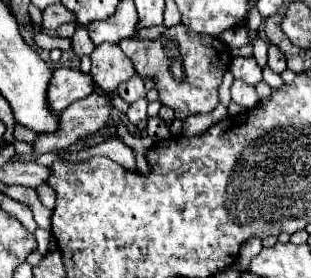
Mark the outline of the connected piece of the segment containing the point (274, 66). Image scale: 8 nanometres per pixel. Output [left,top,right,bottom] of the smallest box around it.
[268,45,286,73]

